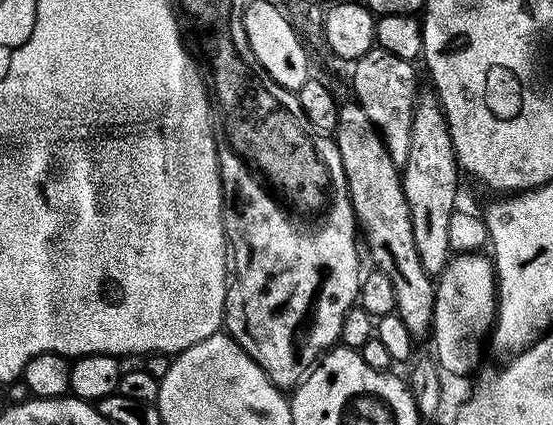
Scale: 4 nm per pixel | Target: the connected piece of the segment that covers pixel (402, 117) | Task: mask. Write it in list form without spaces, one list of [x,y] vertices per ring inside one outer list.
[[[372,49],[360,59],[354,60],[351,71],[351,87],[355,90],[354,102],[365,109],[369,121],[383,137],[389,157],[397,165],[405,163],[409,157],[410,129],[414,119],[417,96],[420,94],[419,83],[415,80],[416,64],[410,59],[393,57],[393,53],[385,53]]]

